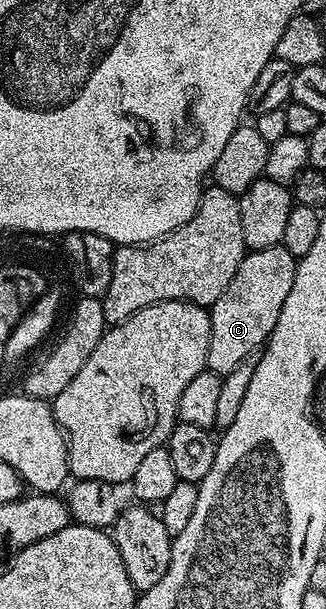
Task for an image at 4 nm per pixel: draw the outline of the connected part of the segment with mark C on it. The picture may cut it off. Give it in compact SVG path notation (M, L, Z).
M273 245L263 249L252 249L242 258L240 267L236 267L236 275L232 275L232 283L224 287L224 295L209 306L210 338L208 339L208 359L206 369L209 372L224 375L236 367L236 363L244 363L248 355L258 353L266 344L276 327L276 319L280 319L280 307L284 307L284 299L288 299L288 291L292 291L292 279L296 279L297 260L283 245Z

